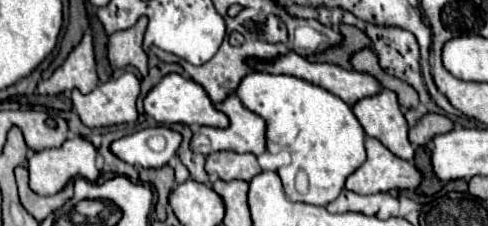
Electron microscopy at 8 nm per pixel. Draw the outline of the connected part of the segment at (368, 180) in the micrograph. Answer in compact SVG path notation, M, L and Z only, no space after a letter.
M366 137L366 161L346 179L346 189L370 195L390 189L416 189L422 175L414 163L392 155L378 139Z

